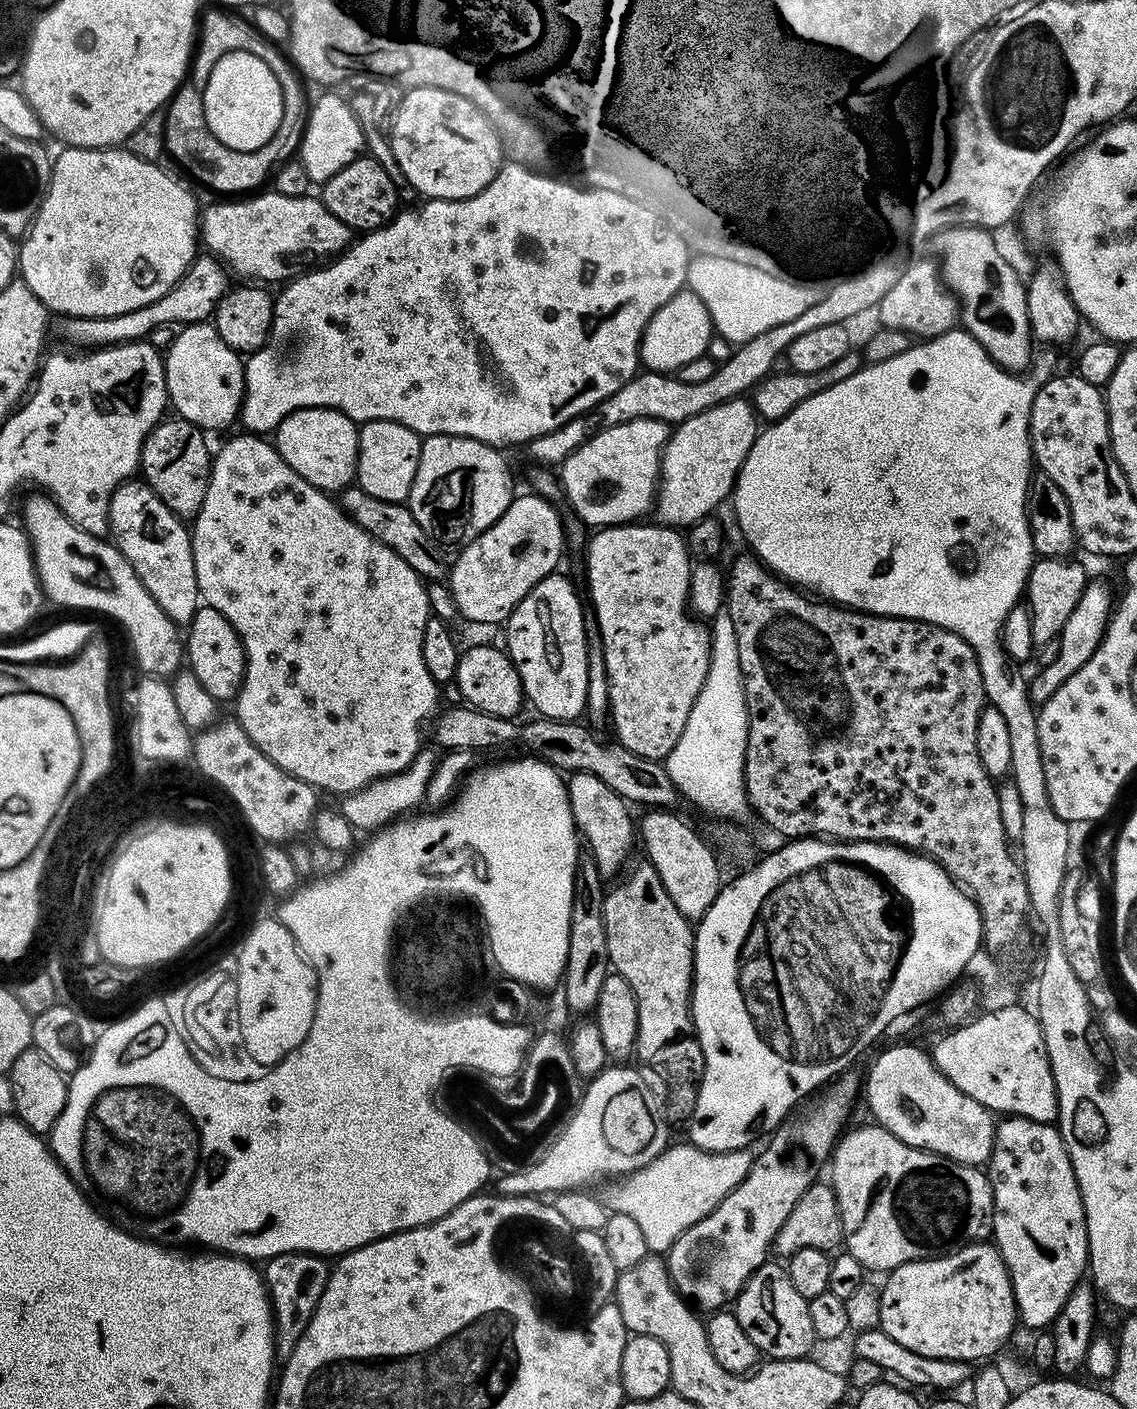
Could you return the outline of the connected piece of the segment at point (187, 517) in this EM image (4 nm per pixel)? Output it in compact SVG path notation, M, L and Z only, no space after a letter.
M165 418L148 432L142 446L139 471L145 484L149 484L166 502L166 506L181 520L188 522L202 510L208 489L208 475L212 473L213 453L208 452L205 429L188 420Z

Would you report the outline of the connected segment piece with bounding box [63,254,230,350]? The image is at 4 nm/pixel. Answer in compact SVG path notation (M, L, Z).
M211 254L197 255L191 266L150 306L142 306L138 310L130 310L126 314L117 316L82 316L68 318L64 323L64 336L72 344L80 344L81 349L95 350L107 348L114 344L127 344L133 340L144 340L153 330L162 324L186 324L205 323L215 313L216 303L228 293L230 287L230 272L221 261Z

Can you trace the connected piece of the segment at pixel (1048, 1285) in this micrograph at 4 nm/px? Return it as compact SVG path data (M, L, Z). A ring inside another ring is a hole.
M1005 1115L996 1126L996 1141L986 1165L986 1175L994 1198L991 1239L1008 1267L1019 1323L1025 1328L1047 1329L1048 1323L1063 1313L1073 1288L1083 1277L1080 1275L1083 1272L1085 1275L1090 1264L1082 1198L1059 1127L1055 1123L1034 1122L1025 1116Z

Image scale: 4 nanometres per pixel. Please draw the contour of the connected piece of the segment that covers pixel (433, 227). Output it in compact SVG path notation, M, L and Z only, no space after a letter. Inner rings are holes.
M508 162L481 192L470 198L425 199L423 203L421 208L412 208L409 212L397 211L381 228L363 233L351 247L331 262L325 263L328 264L325 268L304 272L283 285L285 288L281 290L280 296L278 292L274 300L274 318L268 340L262 348L244 360L244 401L240 403L238 420L248 427L245 429L249 433L271 433L291 412L299 408L336 408L357 422L389 420L404 424L410 430L419 432L421 437L465 436L498 449L503 449L504 444L527 445L534 437L546 434L570 422L570 418L598 406L602 398L610 398L618 386L630 382L641 363L640 342L644 339L650 318L685 287L688 279L690 249L683 235L679 231L671 232L660 221L656 213L659 211L653 210L647 203L626 194L618 194L614 190L581 186L552 174L541 174L522 164ZM443 284L449 284L456 291L457 301L432 300L432 288L440 288ZM468 328L484 343L485 350L492 355L497 370L504 375L512 392L504 392L502 385L495 384L484 373L484 364L475 346L468 344Z

